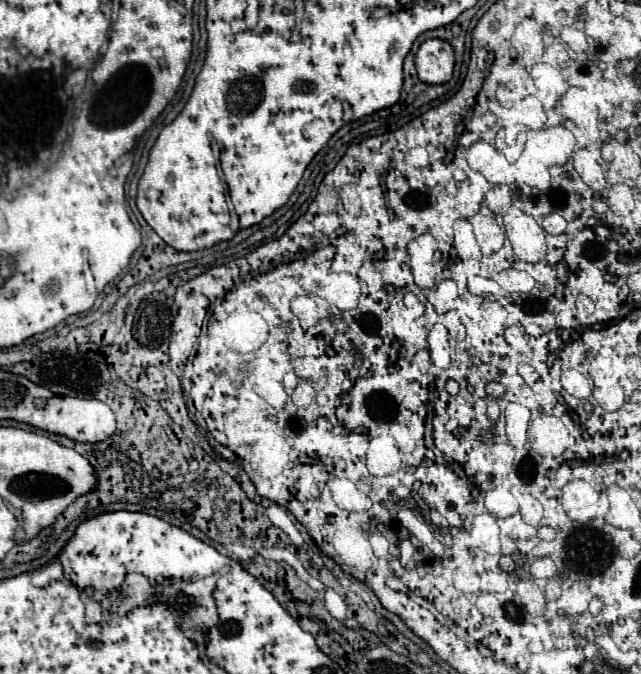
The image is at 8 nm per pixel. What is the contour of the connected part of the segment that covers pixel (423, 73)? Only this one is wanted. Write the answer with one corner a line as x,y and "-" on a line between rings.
431,38
425,40
415,54
415,68
419,80
425,84
445,84
451,80
455,66
453,48
449,42

